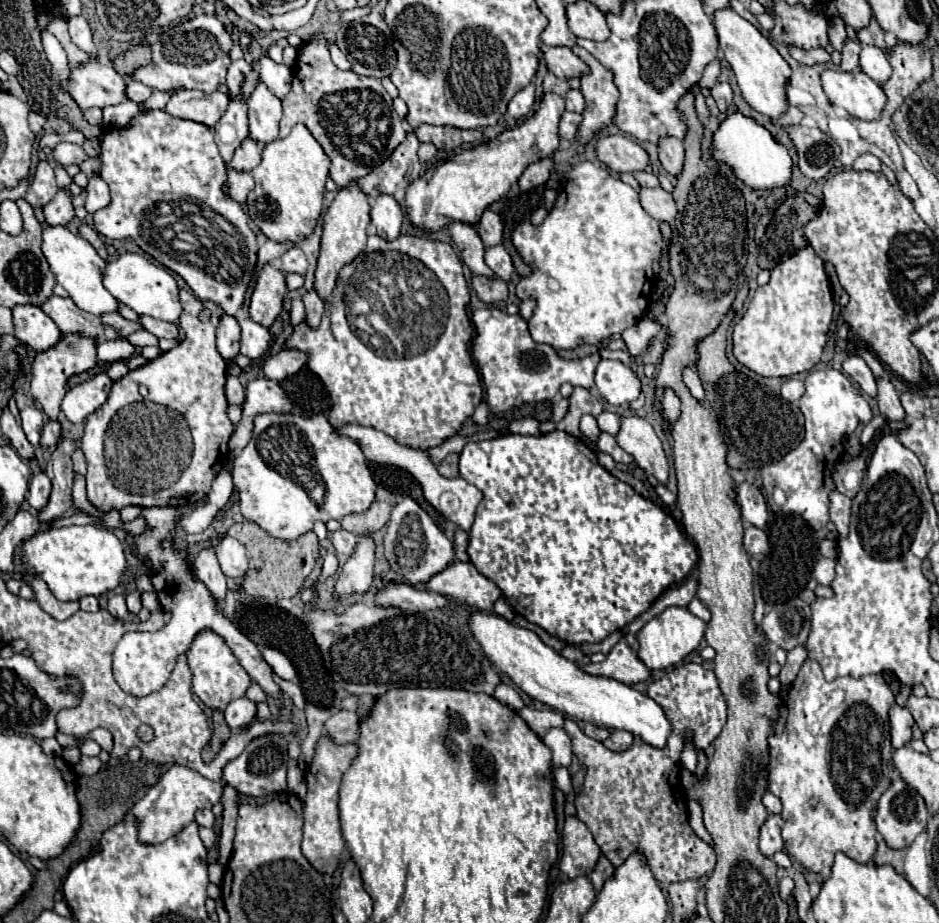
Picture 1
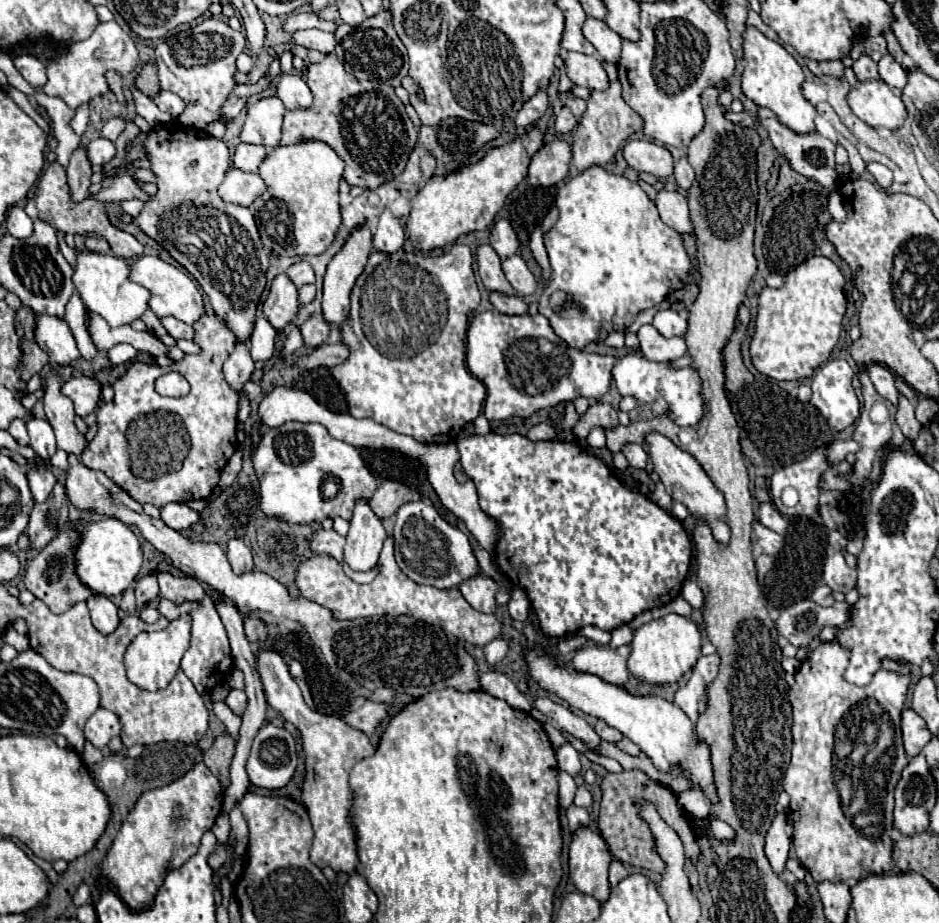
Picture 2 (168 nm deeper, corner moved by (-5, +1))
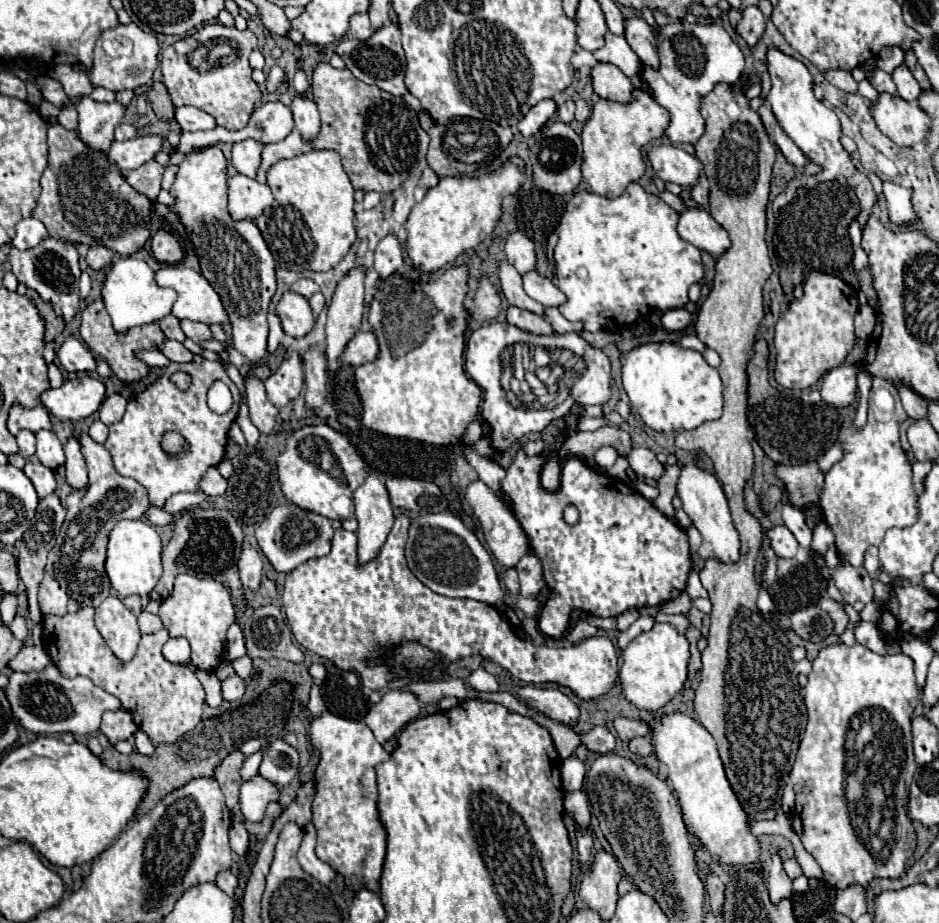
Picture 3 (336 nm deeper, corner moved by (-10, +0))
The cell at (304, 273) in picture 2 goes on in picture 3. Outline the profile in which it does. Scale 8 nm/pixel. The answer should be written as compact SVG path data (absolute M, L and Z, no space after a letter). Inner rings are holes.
M302 278L302 280L298 280L298 282L292 284L292 292L300 294L300 296L304 296L304 298L310 298L310 296L316 294L318 290L320 290L318 284L316 284L314 280L310 280L310 278Z

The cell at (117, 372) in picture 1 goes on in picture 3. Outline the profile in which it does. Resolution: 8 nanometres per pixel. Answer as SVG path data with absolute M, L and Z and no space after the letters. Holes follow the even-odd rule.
M111 394L102 402L98 412L100 412L100 420L106 426L110 426L124 416L124 410L126 410L126 400L120 394Z

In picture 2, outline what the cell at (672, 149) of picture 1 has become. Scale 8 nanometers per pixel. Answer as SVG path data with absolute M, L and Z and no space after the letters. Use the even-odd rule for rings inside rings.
M683 155L683 157L675 163L673 175L675 175L675 181L677 181L677 185L679 185L681 189L689 189L689 187L691 187L695 173L693 173L691 163L687 161L687 155Z

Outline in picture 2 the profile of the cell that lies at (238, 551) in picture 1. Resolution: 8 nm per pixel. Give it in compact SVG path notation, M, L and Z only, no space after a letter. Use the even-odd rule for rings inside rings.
M229 539L229 543L227 543L227 559L229 559L235 573L247 573L247 571L253 569L251 549L239 539Z

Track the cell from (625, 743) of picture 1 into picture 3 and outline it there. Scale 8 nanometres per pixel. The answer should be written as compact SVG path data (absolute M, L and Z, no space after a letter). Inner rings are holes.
M632 738L630 740L630 750L634 752L634 754L638 754L638 756L650 756L650 752L654 750L654 746L652 746L652 740L650 738Z

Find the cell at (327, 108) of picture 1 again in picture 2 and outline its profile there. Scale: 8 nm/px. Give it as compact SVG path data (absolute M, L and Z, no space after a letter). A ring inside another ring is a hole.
M335 53L325 55L321 63L309 65L305 83L313 93L313 105L285 113L281 145L301 139L325 141L345 161L343 179L363 189L375 189L403 171L417 143L417 129L391 85L355 79L343 69Z

